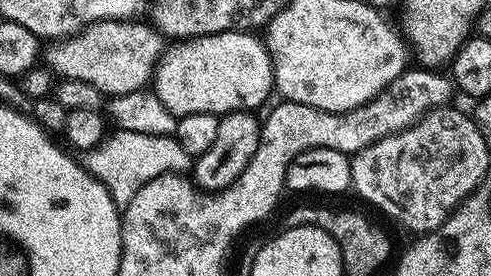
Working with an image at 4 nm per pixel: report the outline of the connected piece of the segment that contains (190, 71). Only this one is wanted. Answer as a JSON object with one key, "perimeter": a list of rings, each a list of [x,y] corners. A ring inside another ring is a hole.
{"perimeter":[[[227,31],[173,42],[161,55],[154,72],[158,101],[177,117],[190,113],[222,116],[231,111],[255,112],[274,91],[272,58],[256,37],[246,31]]]}

